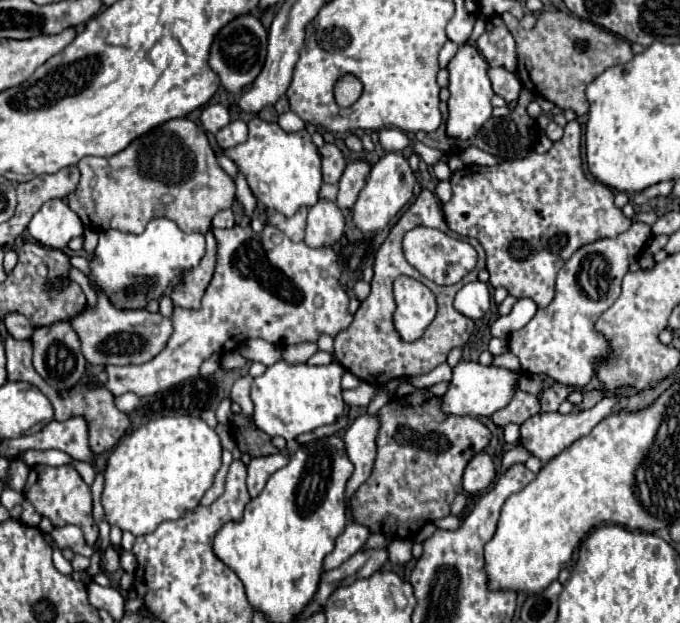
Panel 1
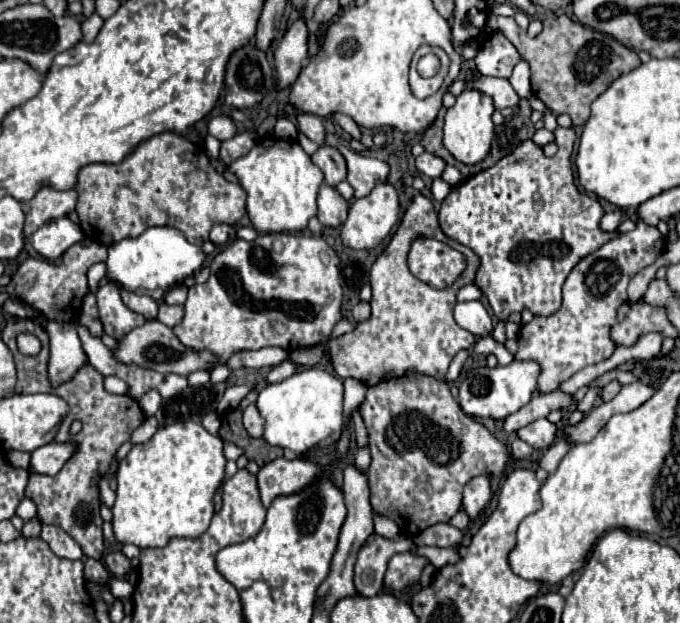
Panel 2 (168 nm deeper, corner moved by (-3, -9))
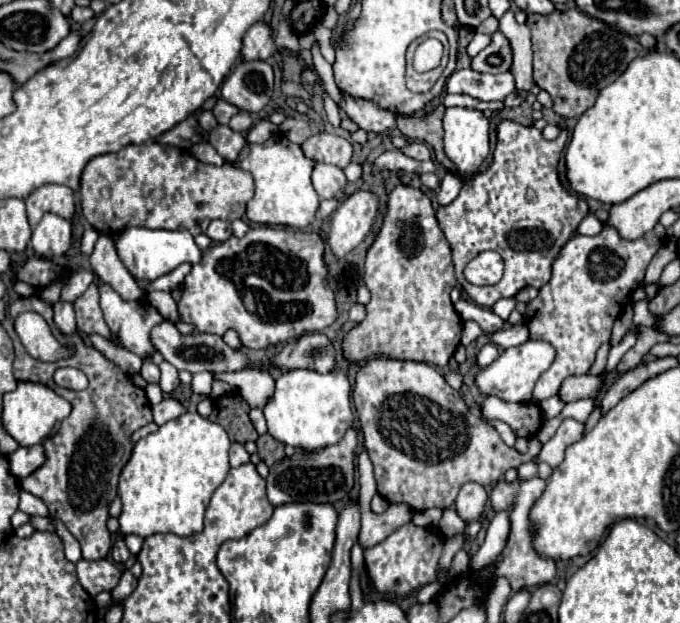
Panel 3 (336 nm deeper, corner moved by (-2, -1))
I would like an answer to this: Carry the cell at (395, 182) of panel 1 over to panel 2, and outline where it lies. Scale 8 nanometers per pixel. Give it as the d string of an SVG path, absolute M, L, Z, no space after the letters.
M384 182L378 184L368 196L356 198L348 210L348 218L342 224L340 238L342 244L354 250L370 250L376 248L392 230L392 226L398 222L398 194L392 184Z

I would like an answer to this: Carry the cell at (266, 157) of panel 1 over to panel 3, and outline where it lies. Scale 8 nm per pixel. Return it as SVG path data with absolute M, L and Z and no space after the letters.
M281 132L261 144L249 144L245 158L235 162L237 168L251 172L255 180L255 196L247 204L247 218L257 224L279 224L291 228L307 228L315 220L319 196L311 184L315 162L307 158L299 144L289 142Z

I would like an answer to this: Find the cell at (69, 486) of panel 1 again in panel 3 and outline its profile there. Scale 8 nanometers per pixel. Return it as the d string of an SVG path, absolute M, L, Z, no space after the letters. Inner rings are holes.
M37 296L19 298L9 306L7 318L3 320L3 328L15 344L15 378L21 382L33 382L35 378L35 382L41 382L53 388L59 396L69 400L73 410L61 422L59 432L43 442L45 454L47 454L45 464L37 468L33 474L21 478L19 484L23 490L39 496L47 504L49 514L67 526L67 530L79 540L85 560L101 560L107 556L111 548L111 534L105 526L109 518L107 508L113 496L117 494L117 480L119 480L121 468L131 456L133 444L129 438L135 430L139 430L141 426L153 420L151 404L145 396L145 390L133 386L127 374L119 372L119 368L111 364L107 358L103 358L103 354L99 354L95 348L85 344L79 334L65 336L67 344L63 346L75 348L75 352L69 358L57 360L57 362L43 362L43 360L35 360L27 356L27 352L23 352L23 346L19 344L19 338L13 330L13 320L17 318L17 314L27 310L41 314L51 328L55 326L51 306ZM63 366L73 366L85 372L85 376L89 378L89 386L81 392L55 386L53 374L57 368L63 368Z

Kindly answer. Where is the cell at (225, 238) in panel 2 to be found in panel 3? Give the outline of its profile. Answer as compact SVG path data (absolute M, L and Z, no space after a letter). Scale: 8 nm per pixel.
M213 220L205 232L213 242L223 242L227 240L233 232L231 232L231 224L225 220Z

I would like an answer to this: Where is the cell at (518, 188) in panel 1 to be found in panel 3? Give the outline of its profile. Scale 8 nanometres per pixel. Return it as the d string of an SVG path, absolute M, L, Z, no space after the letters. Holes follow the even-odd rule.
M501 122L493 164L467 180L459 196L437 210L437 220L453 248L455 276L473 302L491 308L501 298L513 298L521 288L541 288L551 280L553 260L577 236L577 226L589 214L585 198L571 194L559 178L559 158L567 144L567 128L551 142L533 126ZM495 250L505 262L503 278L493 286L473 286L465 280L465 266L481 252Z

